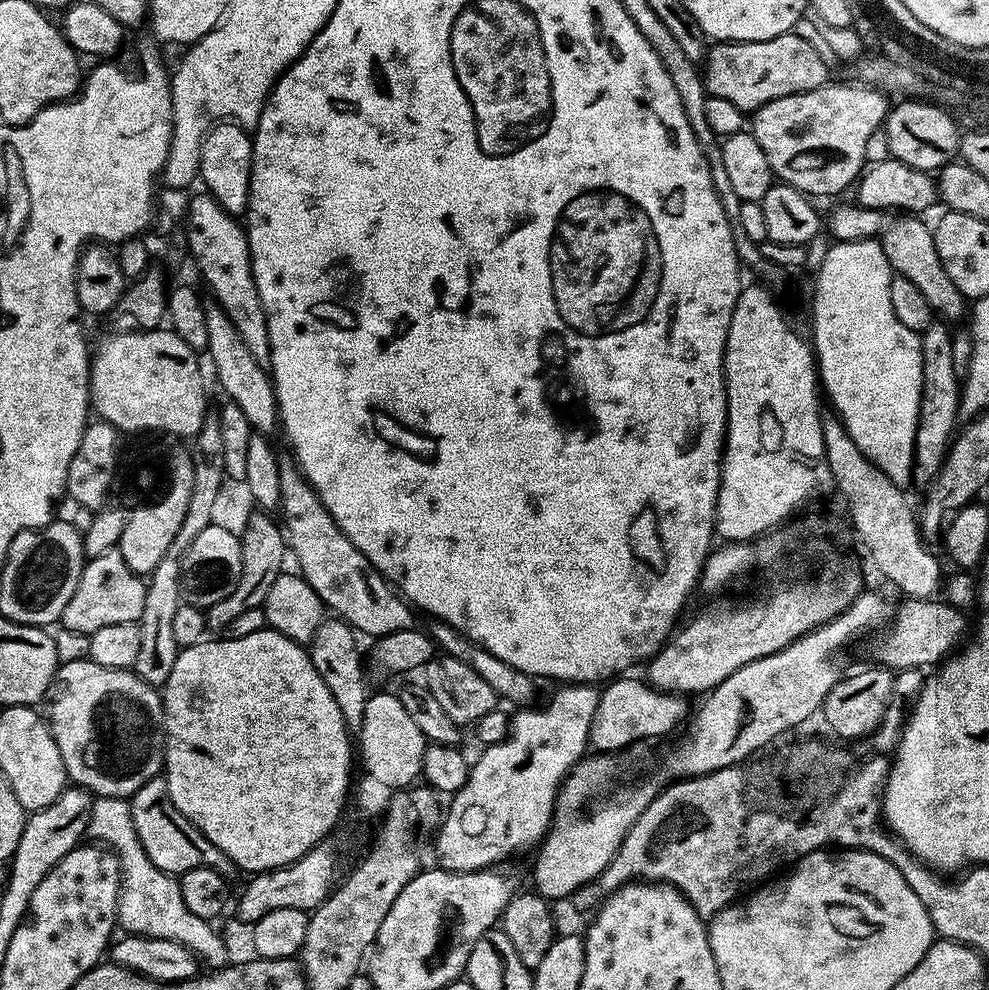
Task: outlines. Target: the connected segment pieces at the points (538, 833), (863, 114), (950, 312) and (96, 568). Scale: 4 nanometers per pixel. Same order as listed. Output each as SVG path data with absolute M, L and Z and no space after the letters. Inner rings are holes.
M565 683L548 701L545 702L544 708L541 706L528 706L520 712L517 716L513 715L510 720L510 731L505 736L502 742L497 744L487 745L483 749L477 760L469 767L468 781L466 786L462 786L462 790L458 790L451 797L452 805L447 805L446 811L443 813L440 821L440 827L435 833L436 839L436 860L435 863L439 867L444 868L447 872L483 872L491 869L493 866L500 866L507 856L512 856L515 852L520 852L523 848L528 848L539 845L543 841L546 833L551 829L554 823L554 813L556 811L556 798L560 790L560 785L568 779L568 774L571 772L575 764L579 764L584 759L586 753L589 751L590 745L588 742L588 731L590 730L590 722L594 718L594 710L598 710L598 698L600 697L601 689L591 684L569 684Z
M829 82L809 92L774 98L750 116L753 138L766 150L772 175L809 198L836 196L857 183L866 167L866 141L888 119L890 100L867 84Z
M908 214L903 218L905 220L896 220L893 224L891 221L879 237L880 245L890 262L893 273L902 278L910 278L910 282L914 282L914 286L918 286L919 292L925 296L926 302L930 302L933 313L939 319L945 322L960 320L963 316L965 319L966 298L954 286L954 282L950 282L950 274L946 274L946 266L942 266L938 258L932 228L924 225L920 221L923 219L915 215Z
M119 547L111 548L85 563L78 586L74 594L70 594L70 602L66 602L59 623L70 630L89 634L102 626L118 626L118 622L137 623L142 618L142 606L146 606L147 589L145 577L122 562Z

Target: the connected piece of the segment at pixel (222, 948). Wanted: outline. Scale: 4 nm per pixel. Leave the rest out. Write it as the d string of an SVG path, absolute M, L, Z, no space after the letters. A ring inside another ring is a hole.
M113 796L93 799L92 808L88 812L87 835L93 841L111 848L120 859L120 904L116 908L116 915L119 927L124 927L125 933L177 940L196 953L212 970L223 968L229 963L228 948L212 929L213 925L198 918L198 914L194 914L186 906L186 902L182 902L179 879L171 872L158 870L158 866L150 862L146 850L142 850L138 830L134 830L132 805L127 799Z

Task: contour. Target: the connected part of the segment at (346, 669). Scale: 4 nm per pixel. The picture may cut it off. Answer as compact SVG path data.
M325 618L318 626L318 634L314 634L311 644L307 645L308 657L314 662L314 670L318 670L318 674L322 674L322 682L330 686L330 694L334 694L334 702L338 702L338 710L342 710L342 718L349 730L358 730L362 726L362 714L370 695L368 680L364 677L366 660L360 657L359 642L356 629L344 620Z

